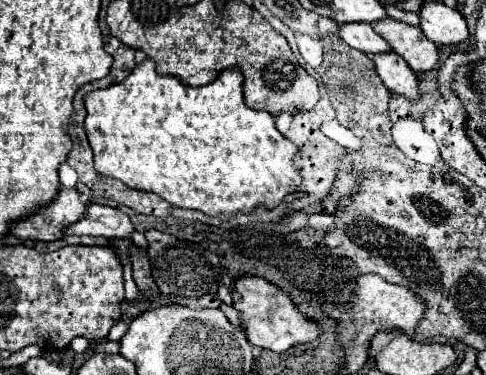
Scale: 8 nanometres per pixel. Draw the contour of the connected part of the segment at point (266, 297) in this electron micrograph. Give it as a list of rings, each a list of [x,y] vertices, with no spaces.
[[[241,276],[235,282],[231,296],[235,310],[241,312],[247,340],[251,340],[251,344],[257,348],[285,352],[297,344],[315,342],[321,336],[321,324],[303,316],[303,312],[295,308],[295,302],[283,288],[277,288],[261,276]]]

